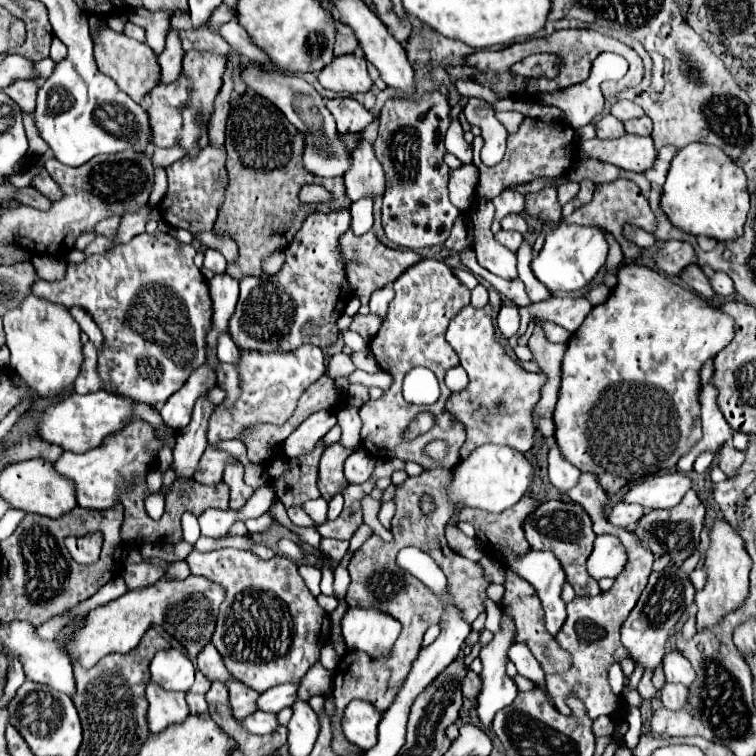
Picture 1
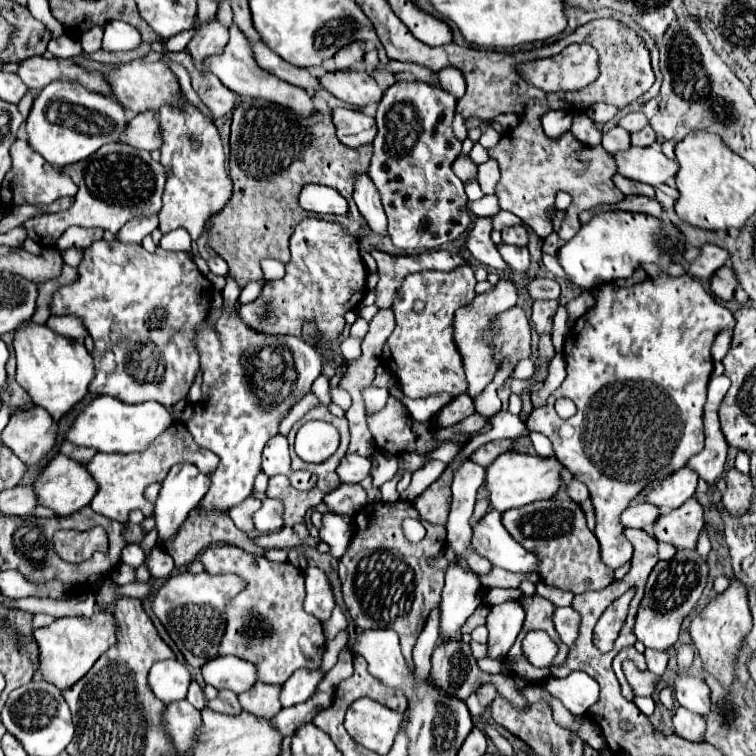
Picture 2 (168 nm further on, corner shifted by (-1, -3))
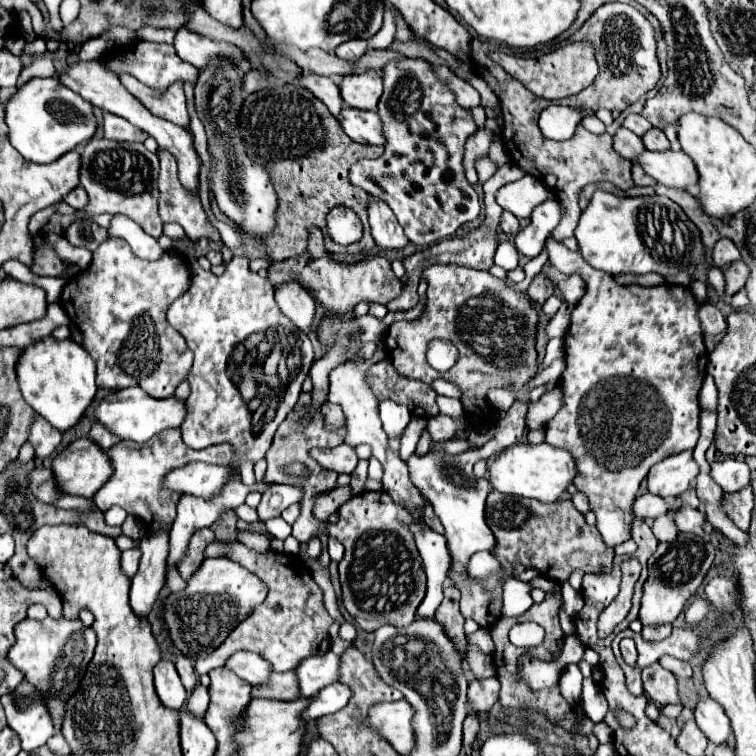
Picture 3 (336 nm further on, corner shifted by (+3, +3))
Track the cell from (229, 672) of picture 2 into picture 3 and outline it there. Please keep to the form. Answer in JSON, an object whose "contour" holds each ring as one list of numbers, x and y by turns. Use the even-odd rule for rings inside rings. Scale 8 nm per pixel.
{"contour":[[239,651,235,653,229,661,227,667,233,669,241,679,245,679,251,685,261,685,269,681,271,675,271,667,269,661,265,661,261,655,251,653,251,651]]}

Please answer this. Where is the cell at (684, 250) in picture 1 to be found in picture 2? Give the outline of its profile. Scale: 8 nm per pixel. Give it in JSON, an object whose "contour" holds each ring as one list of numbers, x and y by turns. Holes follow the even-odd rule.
{"contour":[[701,245,697,259,689,263,689,275,699,279,709,279,725,261,729,259,729,253,717,245]]}

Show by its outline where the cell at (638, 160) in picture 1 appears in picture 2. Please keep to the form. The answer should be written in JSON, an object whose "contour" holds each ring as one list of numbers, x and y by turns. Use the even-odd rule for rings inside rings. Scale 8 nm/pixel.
{"contour":[[631,145,627,151,613,153,617,161,617,173,627,179,641,181,647,185,663,185,671,183,677,173,677,163,667,159,655,147,635,147]]}

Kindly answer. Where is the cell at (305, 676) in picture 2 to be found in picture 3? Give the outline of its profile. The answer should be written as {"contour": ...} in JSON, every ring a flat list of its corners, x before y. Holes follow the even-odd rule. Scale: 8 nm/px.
{"contour":[[333,651,325,655,313,655,301,661,297,667,297,677,301,685,303,697,313,697,317,689,327,687,337,681,337,671,341,665,341,657,333,655]]}

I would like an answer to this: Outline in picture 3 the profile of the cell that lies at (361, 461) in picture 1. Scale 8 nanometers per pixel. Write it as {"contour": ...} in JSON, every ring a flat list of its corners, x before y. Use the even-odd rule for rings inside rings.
{"contour":[[337,445,331,449,315,449,309,451,309,455,325,469,335,471,335,473,353,473,357,465,357,455,355,449,349,445]]}

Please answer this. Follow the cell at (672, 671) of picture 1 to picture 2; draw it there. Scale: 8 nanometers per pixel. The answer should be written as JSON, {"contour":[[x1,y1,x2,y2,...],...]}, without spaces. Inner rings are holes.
{"contour":[[679,673,675,677,675,685,673,687,675,687,673,695,675,695,679,705,683,705,689,711,699,713,699,715,707,715,711,711,709,687,699,677,693,677,689,673]]}

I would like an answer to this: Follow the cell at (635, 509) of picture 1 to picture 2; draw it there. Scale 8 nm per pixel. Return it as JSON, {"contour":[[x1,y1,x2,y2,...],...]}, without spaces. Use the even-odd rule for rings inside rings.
{"contour":[[637,503,637,505,629,505,623,513,621,513,621,523,623,527,647,527,653,525,655,519,659,517,659,509,655,505,649,503]]}

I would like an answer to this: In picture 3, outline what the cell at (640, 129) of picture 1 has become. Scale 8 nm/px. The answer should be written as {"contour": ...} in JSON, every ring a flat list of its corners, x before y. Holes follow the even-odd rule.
{"contour":[[655,127,643,135,643,143,649,151,667,151,667,149,671,149,671,143,665,137,665,133,661,129,655,129]]}

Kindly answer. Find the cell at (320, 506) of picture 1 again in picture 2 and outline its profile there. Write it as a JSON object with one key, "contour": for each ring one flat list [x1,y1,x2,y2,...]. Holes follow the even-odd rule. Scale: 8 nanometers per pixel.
{"contour":[[323,513,321,519,321,531,319,537,327,545,331,545,331,557,341,559,349,541,353,535,353,519,351,517,341,517,335,513]]}

